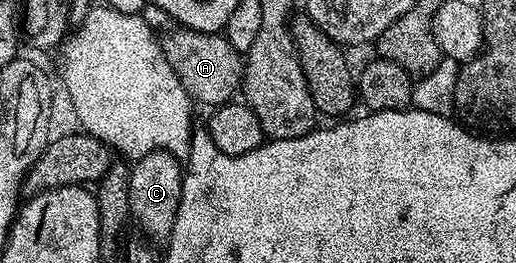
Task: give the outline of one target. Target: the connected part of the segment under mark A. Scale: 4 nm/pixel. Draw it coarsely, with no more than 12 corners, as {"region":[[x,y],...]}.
{"region":[[178,26],[161,39],[190,99],[216,109],[242,90],[224,34]]}

